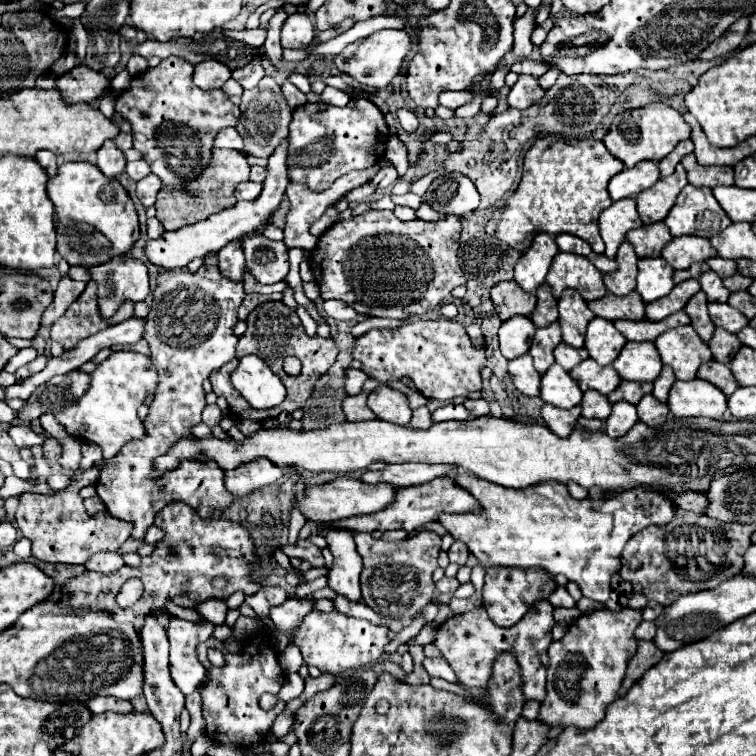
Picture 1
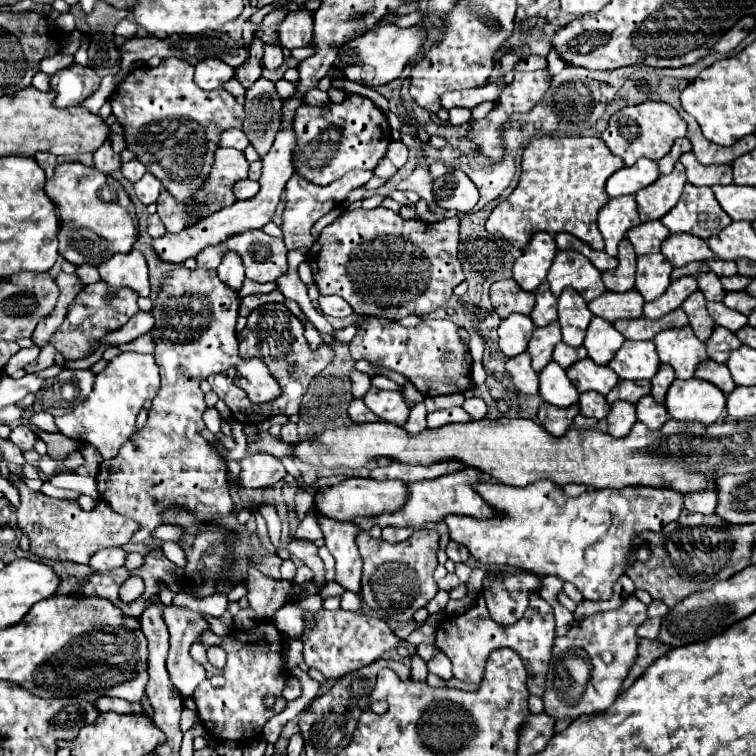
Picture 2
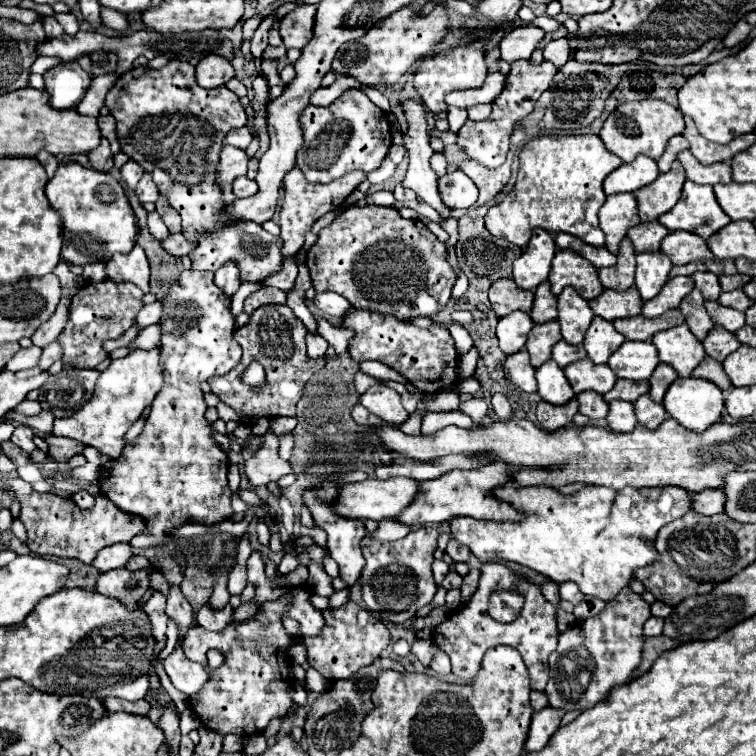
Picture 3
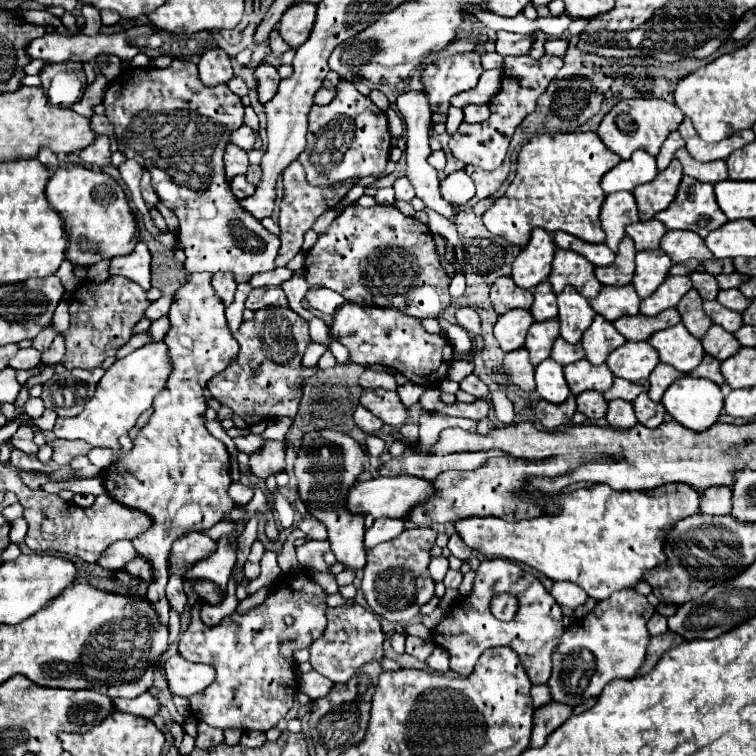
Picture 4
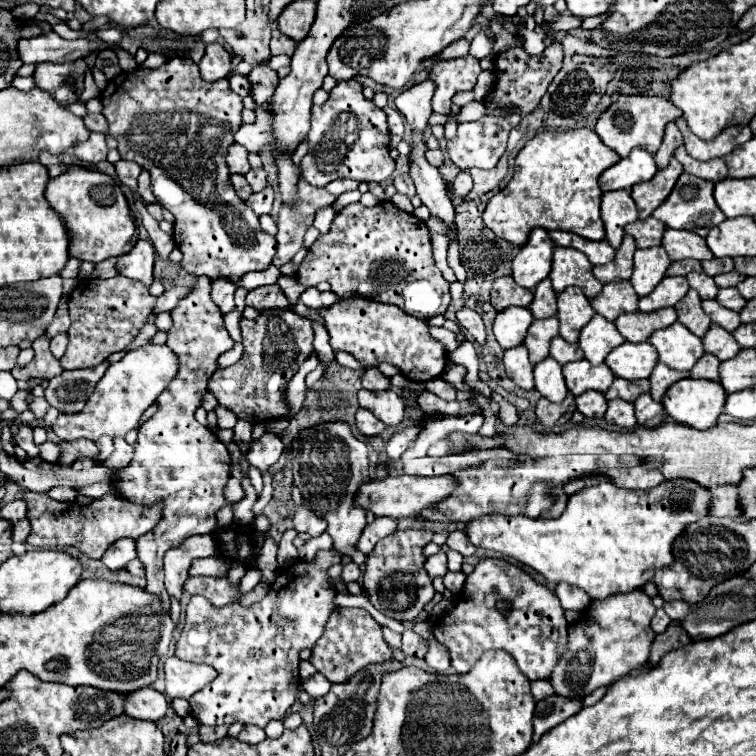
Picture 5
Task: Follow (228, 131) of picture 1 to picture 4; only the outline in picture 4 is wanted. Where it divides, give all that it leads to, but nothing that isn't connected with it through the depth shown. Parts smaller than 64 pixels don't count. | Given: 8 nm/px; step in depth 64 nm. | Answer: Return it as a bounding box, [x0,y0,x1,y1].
[230,124,256,152]

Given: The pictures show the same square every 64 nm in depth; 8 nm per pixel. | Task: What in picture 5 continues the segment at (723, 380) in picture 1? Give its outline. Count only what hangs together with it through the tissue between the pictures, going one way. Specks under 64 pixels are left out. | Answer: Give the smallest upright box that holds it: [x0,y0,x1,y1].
[690,354,720,380]

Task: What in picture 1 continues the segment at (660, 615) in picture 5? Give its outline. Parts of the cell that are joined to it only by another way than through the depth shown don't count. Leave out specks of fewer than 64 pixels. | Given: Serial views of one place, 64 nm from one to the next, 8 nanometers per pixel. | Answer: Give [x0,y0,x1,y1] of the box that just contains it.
[636,622,656,640]

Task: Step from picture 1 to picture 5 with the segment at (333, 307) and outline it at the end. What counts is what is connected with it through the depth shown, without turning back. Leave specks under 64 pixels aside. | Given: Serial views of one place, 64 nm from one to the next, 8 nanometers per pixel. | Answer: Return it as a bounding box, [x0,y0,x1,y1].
[300,288,338,308]

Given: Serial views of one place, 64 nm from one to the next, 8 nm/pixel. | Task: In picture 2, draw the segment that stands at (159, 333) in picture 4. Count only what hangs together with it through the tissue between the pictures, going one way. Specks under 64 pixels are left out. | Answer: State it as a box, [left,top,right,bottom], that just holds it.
[120,332,156,354]

